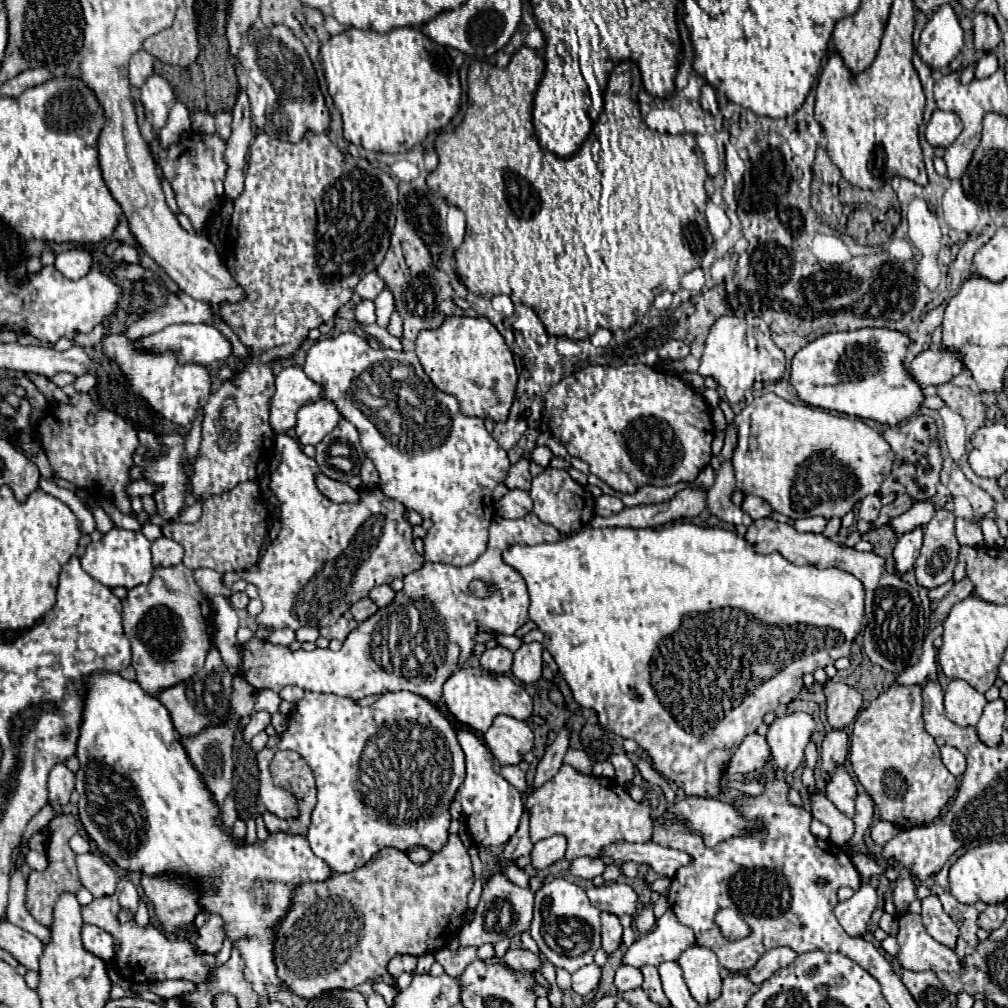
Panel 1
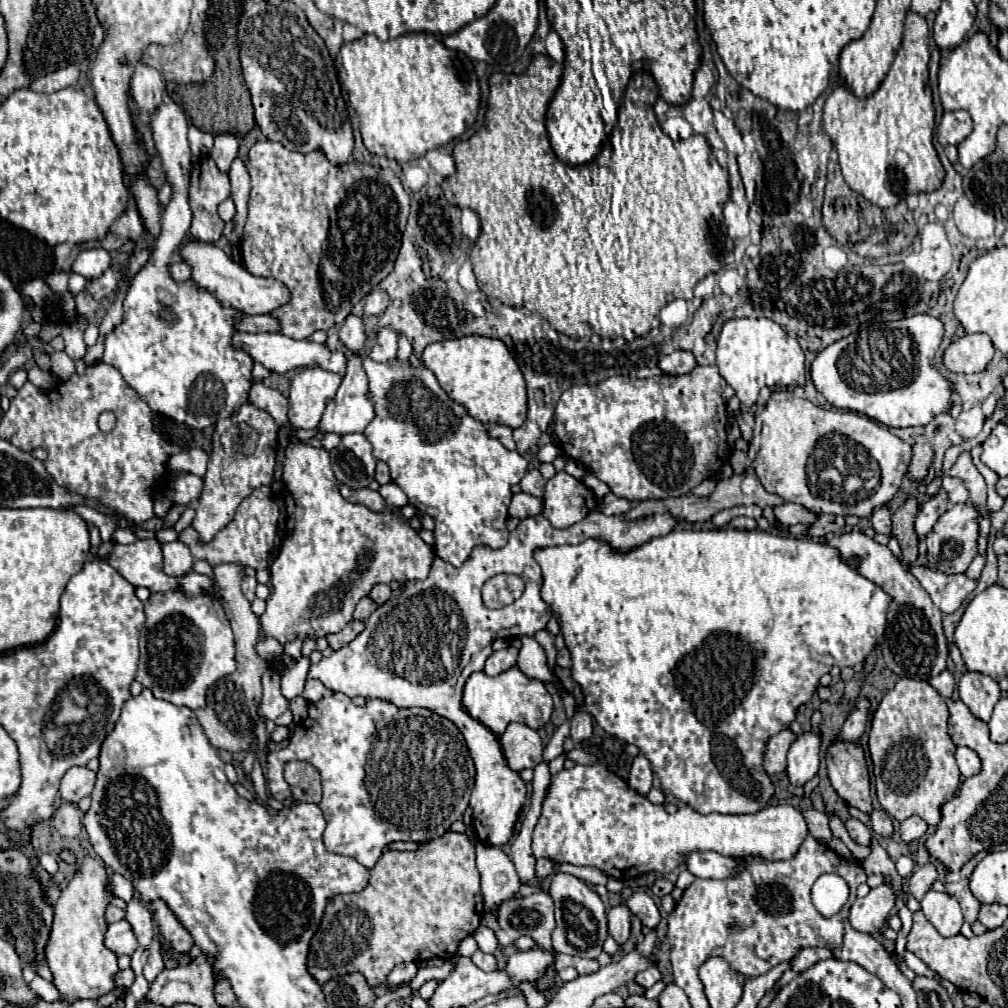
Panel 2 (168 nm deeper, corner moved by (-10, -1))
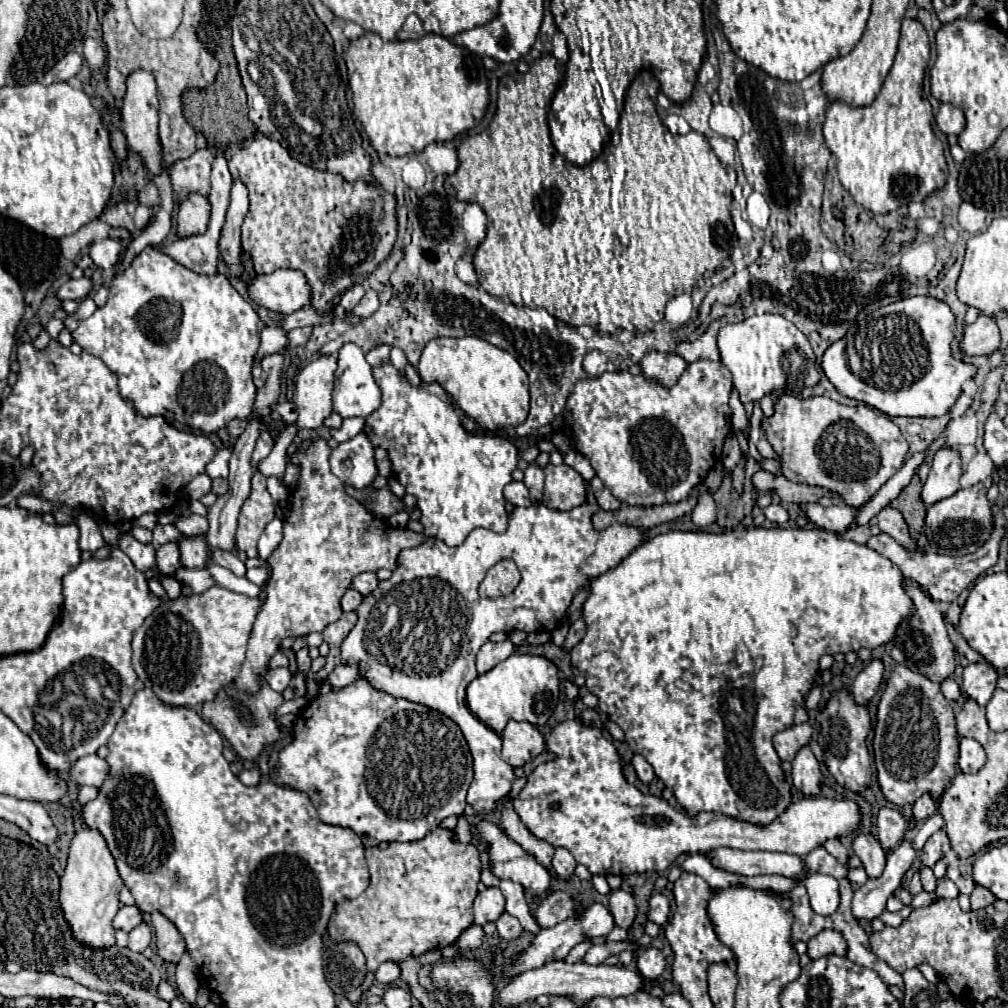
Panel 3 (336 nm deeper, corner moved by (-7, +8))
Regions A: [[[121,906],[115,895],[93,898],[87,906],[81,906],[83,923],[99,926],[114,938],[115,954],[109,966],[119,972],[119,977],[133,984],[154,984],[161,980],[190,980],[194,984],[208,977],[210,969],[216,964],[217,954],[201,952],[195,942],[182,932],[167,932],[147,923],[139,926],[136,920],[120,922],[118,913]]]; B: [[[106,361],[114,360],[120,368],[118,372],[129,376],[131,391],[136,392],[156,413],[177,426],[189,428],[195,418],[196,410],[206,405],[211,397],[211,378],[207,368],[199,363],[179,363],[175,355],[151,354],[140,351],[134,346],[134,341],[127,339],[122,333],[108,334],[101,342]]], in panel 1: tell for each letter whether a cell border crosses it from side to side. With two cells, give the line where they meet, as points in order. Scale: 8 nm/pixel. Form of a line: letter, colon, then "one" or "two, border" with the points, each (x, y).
A: one
B: one

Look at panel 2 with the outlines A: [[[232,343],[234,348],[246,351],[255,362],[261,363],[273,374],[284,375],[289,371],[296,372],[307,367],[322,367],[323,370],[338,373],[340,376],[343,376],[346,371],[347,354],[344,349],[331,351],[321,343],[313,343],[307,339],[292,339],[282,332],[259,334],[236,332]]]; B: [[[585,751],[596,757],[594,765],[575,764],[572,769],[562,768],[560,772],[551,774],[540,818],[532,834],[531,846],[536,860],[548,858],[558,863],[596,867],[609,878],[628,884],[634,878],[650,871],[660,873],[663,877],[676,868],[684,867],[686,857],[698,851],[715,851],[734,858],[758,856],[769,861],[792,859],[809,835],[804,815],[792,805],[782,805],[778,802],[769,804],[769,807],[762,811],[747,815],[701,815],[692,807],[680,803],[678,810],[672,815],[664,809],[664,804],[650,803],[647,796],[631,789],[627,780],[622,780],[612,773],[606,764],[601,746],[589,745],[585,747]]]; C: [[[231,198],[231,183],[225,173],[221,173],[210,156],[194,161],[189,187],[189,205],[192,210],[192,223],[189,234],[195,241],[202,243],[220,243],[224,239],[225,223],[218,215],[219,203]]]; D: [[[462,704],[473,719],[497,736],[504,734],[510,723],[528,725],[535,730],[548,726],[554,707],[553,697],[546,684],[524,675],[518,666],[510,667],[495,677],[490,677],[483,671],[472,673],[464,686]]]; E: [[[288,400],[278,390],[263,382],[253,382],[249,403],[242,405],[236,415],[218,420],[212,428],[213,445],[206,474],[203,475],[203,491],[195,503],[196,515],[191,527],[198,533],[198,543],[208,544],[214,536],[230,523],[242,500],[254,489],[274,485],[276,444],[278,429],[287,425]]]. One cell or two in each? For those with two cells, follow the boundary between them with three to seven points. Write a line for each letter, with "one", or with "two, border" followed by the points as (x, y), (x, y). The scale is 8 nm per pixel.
A: one
B: one
C: one
D: one
E: two, border (249, 403), (251, 402), (265, 410), (279, 426)

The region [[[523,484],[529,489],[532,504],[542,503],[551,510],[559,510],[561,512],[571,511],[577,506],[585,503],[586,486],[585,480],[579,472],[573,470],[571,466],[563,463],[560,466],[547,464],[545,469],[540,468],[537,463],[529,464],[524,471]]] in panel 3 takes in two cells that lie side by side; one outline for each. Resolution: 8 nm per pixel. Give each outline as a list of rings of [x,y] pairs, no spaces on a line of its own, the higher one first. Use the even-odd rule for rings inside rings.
[[[537,463],[529,464],[524,471],[523,484],[529,489],[532,504],[542,503],[543,489],[545,482],[544,469]]]
[[[563,463],[560,466],[547,464],[542,504],[561,512],[571,511],[585,503],[585,480],[579,472]]]

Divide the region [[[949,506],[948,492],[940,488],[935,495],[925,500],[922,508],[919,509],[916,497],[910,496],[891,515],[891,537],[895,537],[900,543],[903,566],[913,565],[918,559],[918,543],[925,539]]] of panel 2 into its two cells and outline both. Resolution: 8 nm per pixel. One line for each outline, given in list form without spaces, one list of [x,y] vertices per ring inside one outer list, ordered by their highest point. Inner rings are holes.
[[[942,488],[935,495],[925,500],[915,519],[915,531],[919,539],[925,539],[926,534],[932,530],[936,521],[947,511],[949,506],[948,492]]]
[[[908,497],[898,511],[891,515],[893,530],[892,536],[900,543],[901,560],[903,566],[913,565],[918,559],[918,543],[921,541],[915,531],[916,514],[919,513],[919,504],[916,497]]]

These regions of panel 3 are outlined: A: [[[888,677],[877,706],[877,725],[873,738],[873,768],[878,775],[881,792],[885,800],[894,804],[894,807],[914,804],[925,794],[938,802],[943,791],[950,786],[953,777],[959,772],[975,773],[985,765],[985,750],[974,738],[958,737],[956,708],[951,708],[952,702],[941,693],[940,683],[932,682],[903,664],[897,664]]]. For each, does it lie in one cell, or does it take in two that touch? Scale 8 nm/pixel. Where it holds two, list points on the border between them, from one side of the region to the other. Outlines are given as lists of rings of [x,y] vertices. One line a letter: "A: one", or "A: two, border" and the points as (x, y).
A: two, border (958, 737), (957, 768), (959, 771)

